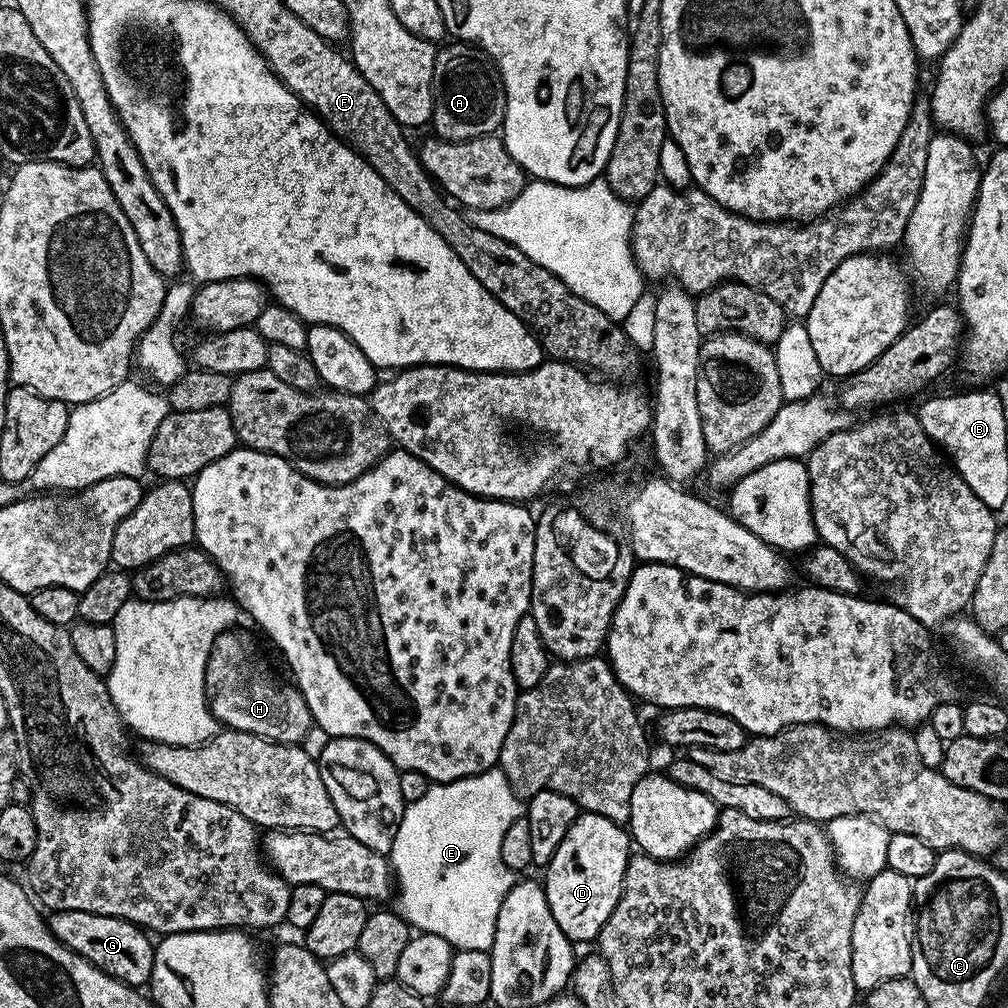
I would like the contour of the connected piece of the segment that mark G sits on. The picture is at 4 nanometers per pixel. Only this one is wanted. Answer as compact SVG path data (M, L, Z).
M86 910L52 912L46 923L54 938L62 942L62 946L86 958L86 962L90 962L110 978L137 990L143 989L151 981L156 950L153 941L148 941L150 936L145 929L122 918L90 914Z

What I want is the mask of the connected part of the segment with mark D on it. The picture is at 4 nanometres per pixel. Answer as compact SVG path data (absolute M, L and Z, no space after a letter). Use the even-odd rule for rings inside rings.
M581 811L574 826L566 830L562 846L554 850L554 858L543 869L542 883L550 914L558 922L558 930L573 942L595 941L606 918L614 914L618 898L624 889L626 866L630 855L630 836L621 825L602 818L602 814Z

